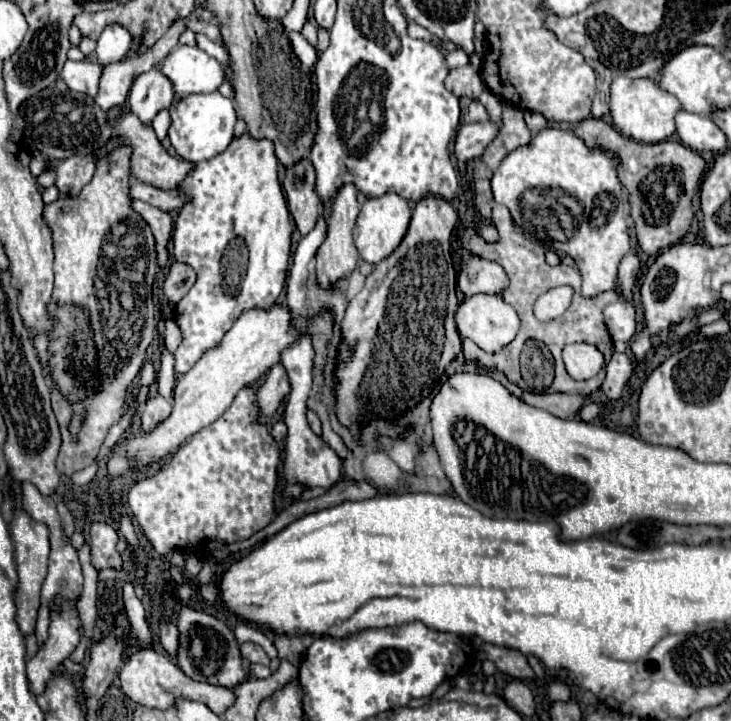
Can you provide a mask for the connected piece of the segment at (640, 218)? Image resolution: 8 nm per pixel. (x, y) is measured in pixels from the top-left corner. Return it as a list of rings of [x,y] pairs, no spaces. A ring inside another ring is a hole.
[[[586,118],[578,122],[572,132],[578,138],[582,138],[586,146],[616,154],[618,178],[622,186],[628,190],[630,216],[636,224],[636,236],[640,248],[648,256],[656,256],[658,252],[678,244],[688,232],[694,218],[692,196],[700,188],[700,178],[706,168],[704,158],[676,140],[664,140],[658,144],[636,142],[632,138],[622,136],[606,120],[596,120],[596,118]]]

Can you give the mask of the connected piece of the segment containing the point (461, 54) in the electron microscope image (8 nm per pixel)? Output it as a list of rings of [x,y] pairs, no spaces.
[[[454,50],[446,56],[446,62],[448,62],[448,68],[460,68],[460,66],[466,66],[470,62],[470,58],[464,50]]]

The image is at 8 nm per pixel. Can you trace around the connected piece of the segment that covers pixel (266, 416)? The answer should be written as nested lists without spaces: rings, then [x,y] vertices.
[[[276,364],[260,382],[258,390],[258,408],[260,408],[260,420],[270,422],[272,414],[284,400],[284,396],[290,392],[290,380],[286,374],[286,368],[282,364]]]

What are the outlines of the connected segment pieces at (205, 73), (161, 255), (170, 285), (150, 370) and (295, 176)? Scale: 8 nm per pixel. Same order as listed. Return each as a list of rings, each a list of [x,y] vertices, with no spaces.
[[[198,46],[174,48],[164,58],[160,70],[170,78],[176,96],[210,94],[216,92],[224,80],[222,64]]]
[[[134,200],[132,202],[132,210],[138,212],[146,224],[150,226],[154,238],[156,238],[157,260],[160,266],[168,264],[168,252],[166,252],[166,244],[170,240],[170,232],[172,232],[172,216],[164,210],[158,210],[146,202]]]
[[[172,262],[164,280],[164,296],[172,304],[176,304],[194,286],[194,282],[196,282],[196,272],[192,266],[186,266],[182,262]]]
[[[149,355],[146,364],[144,364],[144,368],[141,368],[140,371],[140,384],[142,386],[150,386],[154,382],[154,378],[156,378],[156,373],[153,367],[152,356]]]
[[[304,158],[294,168],[286,170],[282,182],[288,210],[302,236],[314,228],[316,218],[320,216],[320,200],[314,192],[314,180],[316,180],[314,166],[308,158]]]

